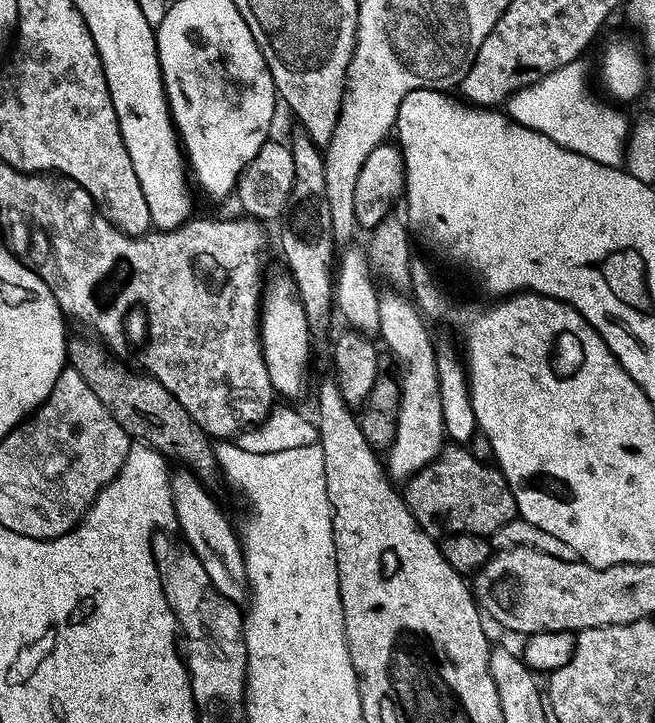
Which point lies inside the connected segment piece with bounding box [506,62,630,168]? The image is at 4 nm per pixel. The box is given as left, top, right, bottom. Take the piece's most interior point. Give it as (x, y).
(560, 105)

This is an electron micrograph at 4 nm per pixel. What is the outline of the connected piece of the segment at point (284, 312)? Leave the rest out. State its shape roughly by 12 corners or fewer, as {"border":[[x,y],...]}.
{"border":[[269,275],[260,349],[277,397],[296,396],[313,333],[292,277]]}

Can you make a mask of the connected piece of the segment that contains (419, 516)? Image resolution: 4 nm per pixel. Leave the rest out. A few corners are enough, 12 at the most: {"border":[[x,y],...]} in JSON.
{"border":[[445,446],[402,495],[427,536],[517,519],[499,468]]}

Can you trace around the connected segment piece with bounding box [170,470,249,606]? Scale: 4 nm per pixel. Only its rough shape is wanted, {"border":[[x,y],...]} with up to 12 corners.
{"border":[[171,473],[174,524],[214,588],[249,599],[241,537],[209,485]]}

